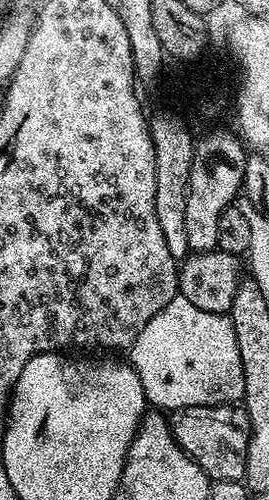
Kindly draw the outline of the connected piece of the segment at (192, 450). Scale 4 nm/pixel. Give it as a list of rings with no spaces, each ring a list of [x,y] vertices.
[[[218,403],[214,407],[184,407],[171,416],[176,444],[208,474],[212,481],[243,480],[248,448],[248,414],[243,406]]]

